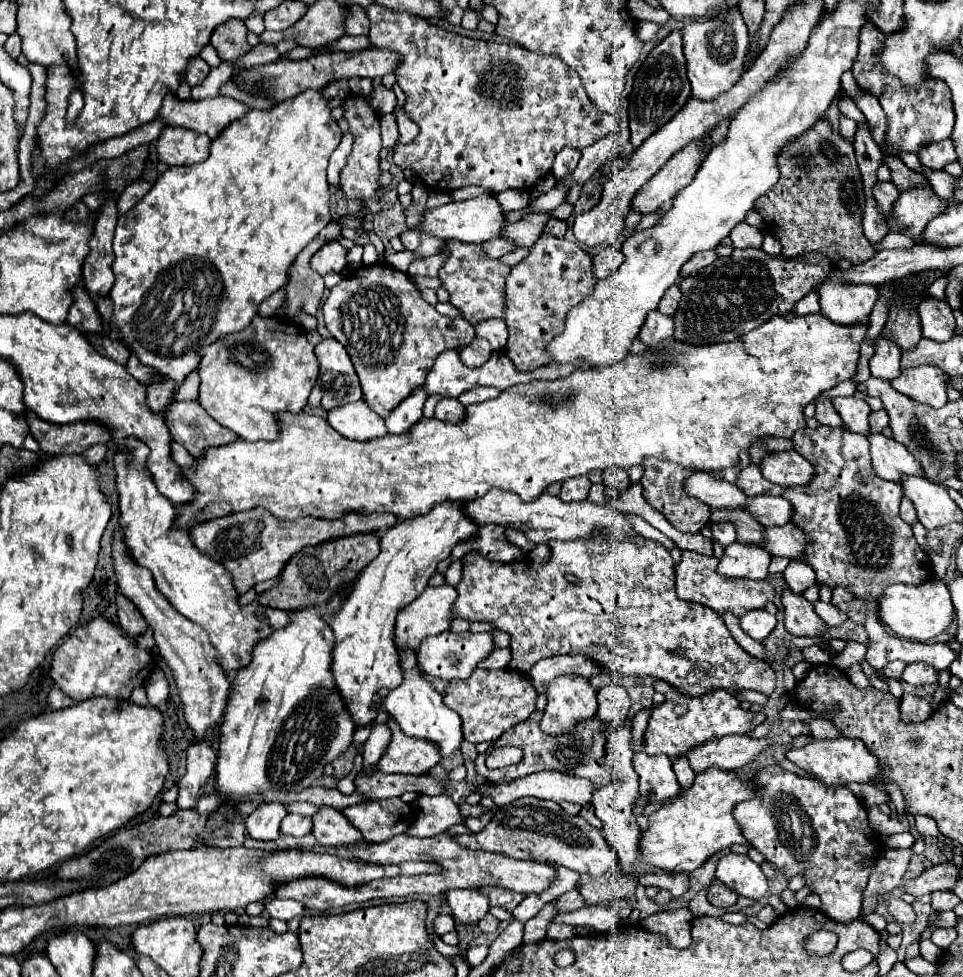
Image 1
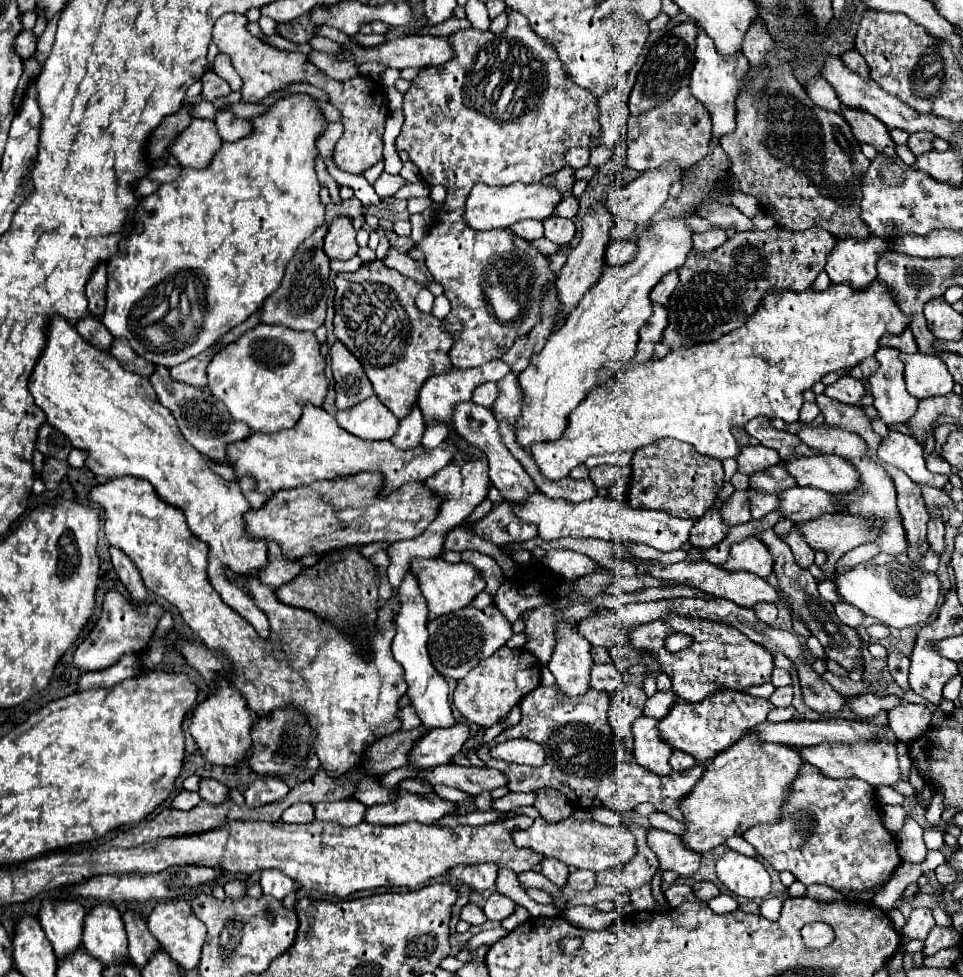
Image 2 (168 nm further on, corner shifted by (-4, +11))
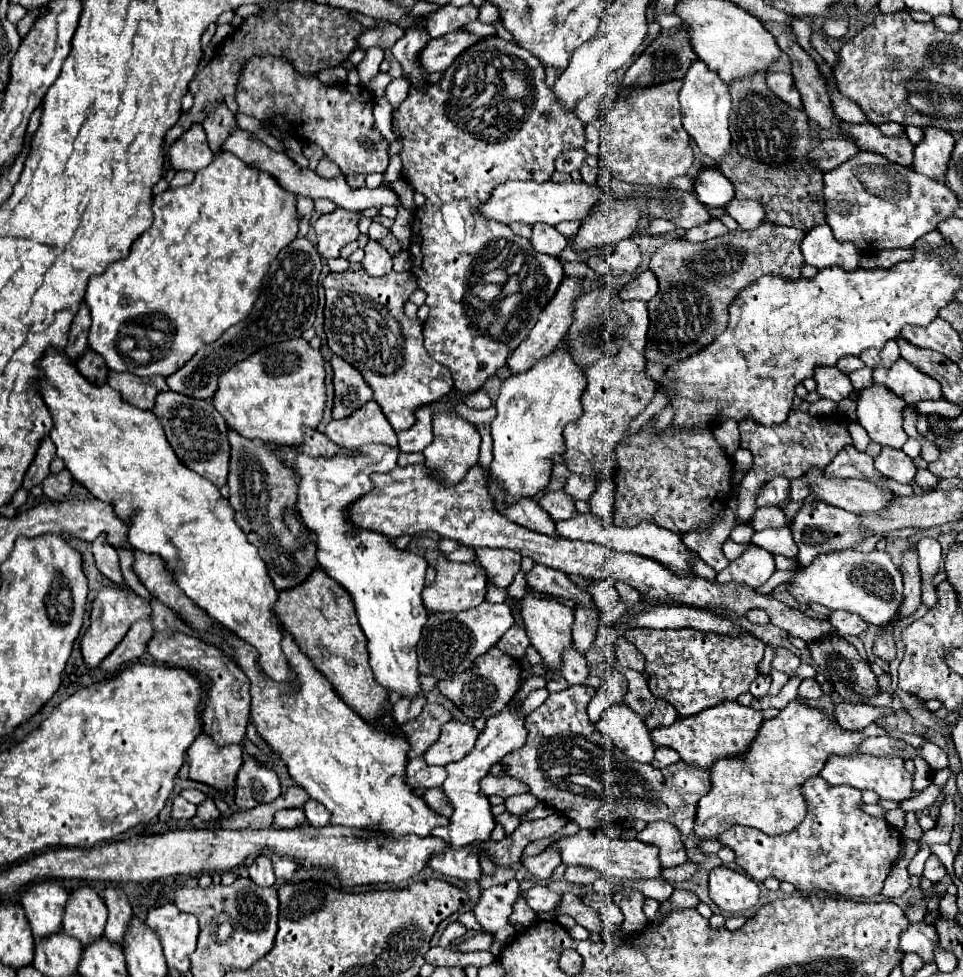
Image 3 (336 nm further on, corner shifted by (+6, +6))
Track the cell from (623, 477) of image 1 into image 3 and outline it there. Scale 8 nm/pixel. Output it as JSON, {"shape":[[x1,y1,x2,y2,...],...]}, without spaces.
{"shape":[[572,474,564,486,564,490,576,500,590,500,596,488,598,488,598,480,590,476,582,476,582,474]]}

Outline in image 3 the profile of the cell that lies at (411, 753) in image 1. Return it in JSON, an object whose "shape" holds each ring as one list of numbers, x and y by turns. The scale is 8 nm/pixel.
{"shape":[[450,720,442,726,438,740,424,752,426,764,446,766,452,760,464,758,466,750,476,742,478,730,472,724,462,724,458,720]]}

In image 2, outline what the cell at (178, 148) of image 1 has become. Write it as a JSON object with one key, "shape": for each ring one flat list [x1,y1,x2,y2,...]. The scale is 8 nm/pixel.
{"shape":[[194,119,190,127,174,139,172,155,180,161,182,167,204,169,218,153,220,145,222,139,216,131,214,121]]}

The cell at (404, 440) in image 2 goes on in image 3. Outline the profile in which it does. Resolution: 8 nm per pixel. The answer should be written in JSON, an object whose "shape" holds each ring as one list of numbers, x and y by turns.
{"shape":[[368,444,358,450,358,456,342,456,336,458,308,458,300,456,296,460,296,474,298,474,298,502,296,506,302,510,302,518,306,526,316,534,316,558,318,564,338,582,342,584,356,606,358,622,368,638,368,654,370,654,370,668,376,676,376,680,388,690,396,692,402,698,418,698,424,694,420,686,420,672,418,672,418,656,416,656,416,644,422,634,422,626,428,618,426,608,422,604,420,592,424,588,424,574,428,568,428,562,412,552,400,552,394,550,388,538,380,538,380,534,364,532,364,530,352,530,346,520,348,506,366,494,366,490,372,488,370,474,372,472,390,472,398,464,398,446,386,446,386,444]]}

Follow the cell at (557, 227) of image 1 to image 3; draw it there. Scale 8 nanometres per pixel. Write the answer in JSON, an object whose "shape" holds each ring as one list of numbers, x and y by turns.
{"shape":[[534,224,530,242,538,252,544,252,550,256,558,256,566,246,566,238,554,226,548,226,548,224]]}

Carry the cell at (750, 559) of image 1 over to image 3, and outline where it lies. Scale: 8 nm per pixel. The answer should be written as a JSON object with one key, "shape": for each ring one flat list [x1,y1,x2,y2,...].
{"shape":[[750,544,742,556,732,560,724,570,718,572,718,582,746,582,746,586,760,588,774,574,774,556]]}

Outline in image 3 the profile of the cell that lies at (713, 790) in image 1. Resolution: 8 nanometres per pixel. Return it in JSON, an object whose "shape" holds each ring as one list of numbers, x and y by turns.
{"shape":[[792,700,780,714,772,720,766,720,744,756,736,758,720,758,710,768,710,792,700,798,698,812,694,818,694,834,700,840,718,838,732,826,750,826,762,830,766,834,784,834,794,830,806,814,806,804,800,786,810,778,818,776,824,762,830,754,856,754,856,746,866,738,864,732,848,732,834,724,822,710,810,708]]}

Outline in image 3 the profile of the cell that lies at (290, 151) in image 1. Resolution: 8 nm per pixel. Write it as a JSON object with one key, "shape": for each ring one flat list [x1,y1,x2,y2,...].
{"shape":[[218,152,212,160,210,166,206,166,204,170,196,172,196,178,192,184,188,186,180,186,180,188,168,188,166,192,154,196,152,200,152,212,154,212,154,222,152,226,134,240,128,258,112,262,104,274,100,276,92,276,88,282,88,290,86,290,86,304,90,308,92,314,92,326,90,326,90,334,88,334,88,346,92,346,92,350,96,350,98,354,102,354,102,358,106,360,106,366,114,372,130,372,136,376,152,376,152,374,160,374,160,376,170,376,172,372,176,372,180,366,184,366,202,346,216,342,230,326,234,326,236,322,244,320,258,294,262,288,262,280,268,274,270,262,278,256,278,252,288,246,296,236,298,236,298,212,296,212,296,194,284,190,276,178,272,174,266,174,262,170,256,170,254,166,246,164,244,160,240,160,238,156,230,154,230,152]]}

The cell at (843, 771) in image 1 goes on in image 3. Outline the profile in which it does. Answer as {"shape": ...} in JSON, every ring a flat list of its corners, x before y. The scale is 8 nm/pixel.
{"shape":[[832,754,832,758,828,758,828,762,824,764,820,776,826,782,832,782,832,786,838,784,846,784,858,790,874,790,880,794,880,798,886,800,908,800,912,798,912,776,904,770,904,760,898,756,868,756,868,754,856,754,856,756,836,756]]}

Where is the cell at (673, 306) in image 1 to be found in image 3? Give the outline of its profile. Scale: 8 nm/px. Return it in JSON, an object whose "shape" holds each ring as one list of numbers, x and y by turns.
{"shape":[[646,270,636,274,622,290,620,290,620,298,622,300,644,300,648,302,650,298,654,298,658,292,658,280,656,276]]}

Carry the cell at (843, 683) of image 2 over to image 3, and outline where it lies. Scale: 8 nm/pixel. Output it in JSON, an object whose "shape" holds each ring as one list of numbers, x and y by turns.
{"shape":[[802,680,800,688,798,688,798,696,802,696,802,698,820,698,820,696,824,696,824,692,822,692,822,686,816,680]]}

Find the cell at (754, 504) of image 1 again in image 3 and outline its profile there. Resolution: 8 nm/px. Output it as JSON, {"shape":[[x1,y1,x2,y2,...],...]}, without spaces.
{"shape":[[820,500,804,502,800,506,800,510,796,512,790,530,794,534,794,542,800,548,798,558,796,558,800,562,800,566,810,566,812,560,818,554,826,554,826,552,850,548,852,544,856,544,858,540,864,538,864,530,860,530,860,524,858,524,858,516,856,514,846,512,842,508,836,508,836,506,830,506,830,504,820,502]]}

